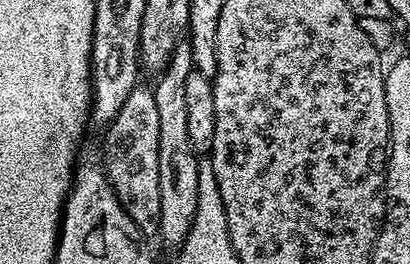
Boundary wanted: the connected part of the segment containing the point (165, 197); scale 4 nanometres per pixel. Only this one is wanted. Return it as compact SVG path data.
M189 43L178 44L163 72L157 73L158 84L153 85L156 111L160 118L160 222L156 233L168 247L185 245L196 216L196 202L200 190L198 173L199 153L188 138L186 87L188 76L194 71Z

